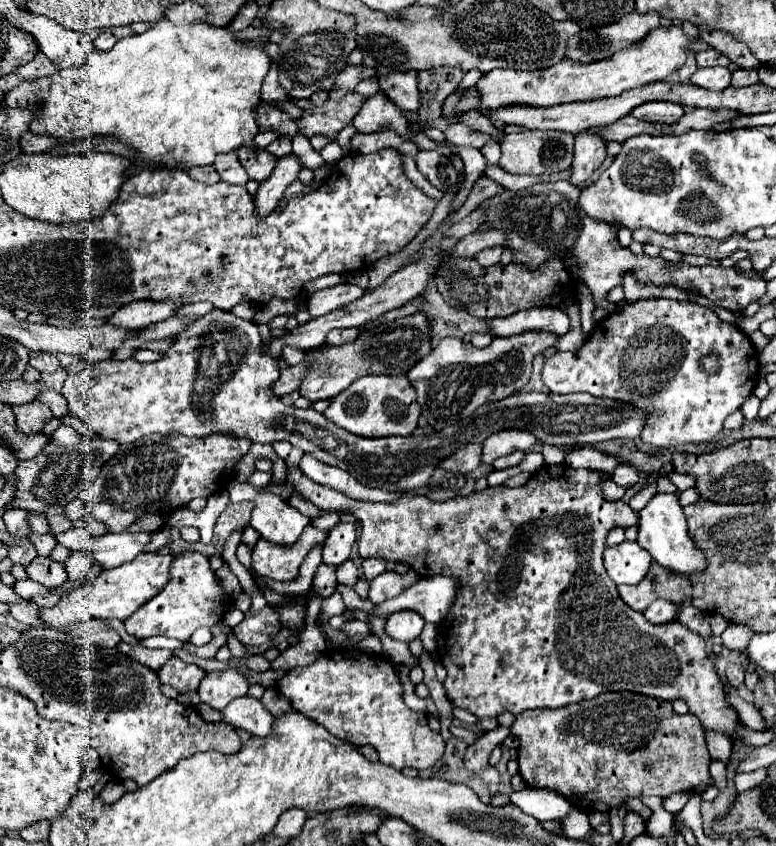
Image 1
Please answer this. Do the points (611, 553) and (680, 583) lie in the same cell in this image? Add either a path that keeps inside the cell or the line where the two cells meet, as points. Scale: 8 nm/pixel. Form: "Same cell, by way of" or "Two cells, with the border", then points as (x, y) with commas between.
Two cells, with the border (617, 585), (636, 585), (637, 583), (643, 581), (643, 579), (646, 577), (646, 574), (648, 573), (648, 570), (651, 569), (653, 561)

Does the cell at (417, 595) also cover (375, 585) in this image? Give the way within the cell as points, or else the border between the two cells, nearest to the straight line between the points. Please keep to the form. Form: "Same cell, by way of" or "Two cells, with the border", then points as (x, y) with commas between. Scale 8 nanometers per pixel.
Two cells, with the border (377, 604), (396, 598), (403, 591), (409, 590), (409, 587), (415, 586), (421, 577)

